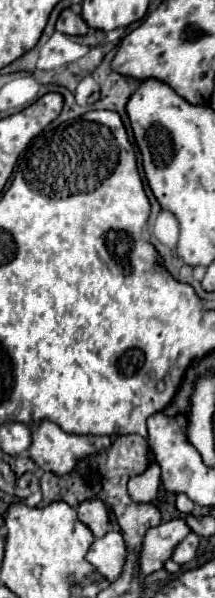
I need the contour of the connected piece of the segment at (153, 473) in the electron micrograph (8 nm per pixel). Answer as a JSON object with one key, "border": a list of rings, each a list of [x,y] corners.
{"border":[[[149,464],[143,474],[133,476],[127,484],[127,492],[139,504],[155,500],[159,494],[159,466]]]}

